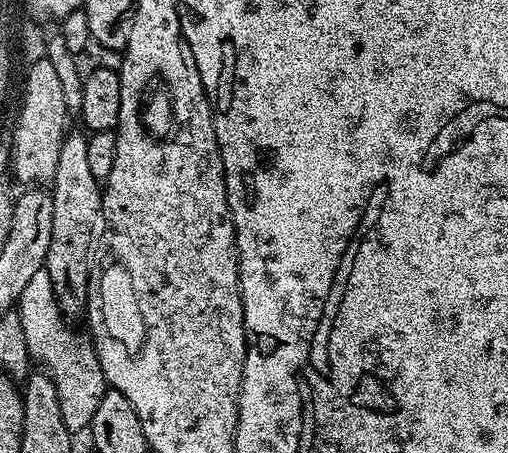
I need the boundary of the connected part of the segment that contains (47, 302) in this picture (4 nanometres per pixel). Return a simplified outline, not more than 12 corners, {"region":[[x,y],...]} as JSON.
{"region":[[48,269],[17,301],[29,356],[55,383],[66,427],[89,428],[108,384],[66,325]]}

